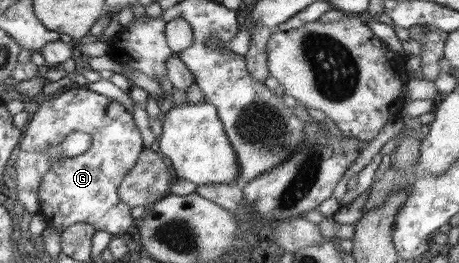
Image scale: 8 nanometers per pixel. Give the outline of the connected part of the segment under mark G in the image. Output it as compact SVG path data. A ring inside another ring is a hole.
M81 87L67 90L59 97L40 99L39 109L24 128L25 136L19 145L21 151L47 151L74 132L86 132L93 138L92 145L82 155L58 159L45 173L39 197L40 213L44 215L48 227L61 233L75 223L89 223L96 230L112 235L128 233L134 221L132 207L121 200L118 188L137 164L144 145L141 129L134 125L126 107L122 107L118 101L110 101L107 96Z

